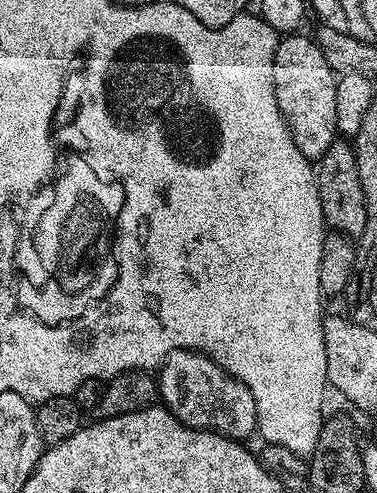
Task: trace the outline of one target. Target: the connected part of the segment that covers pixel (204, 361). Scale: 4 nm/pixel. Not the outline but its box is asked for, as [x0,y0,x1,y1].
[157,348,257,442]

